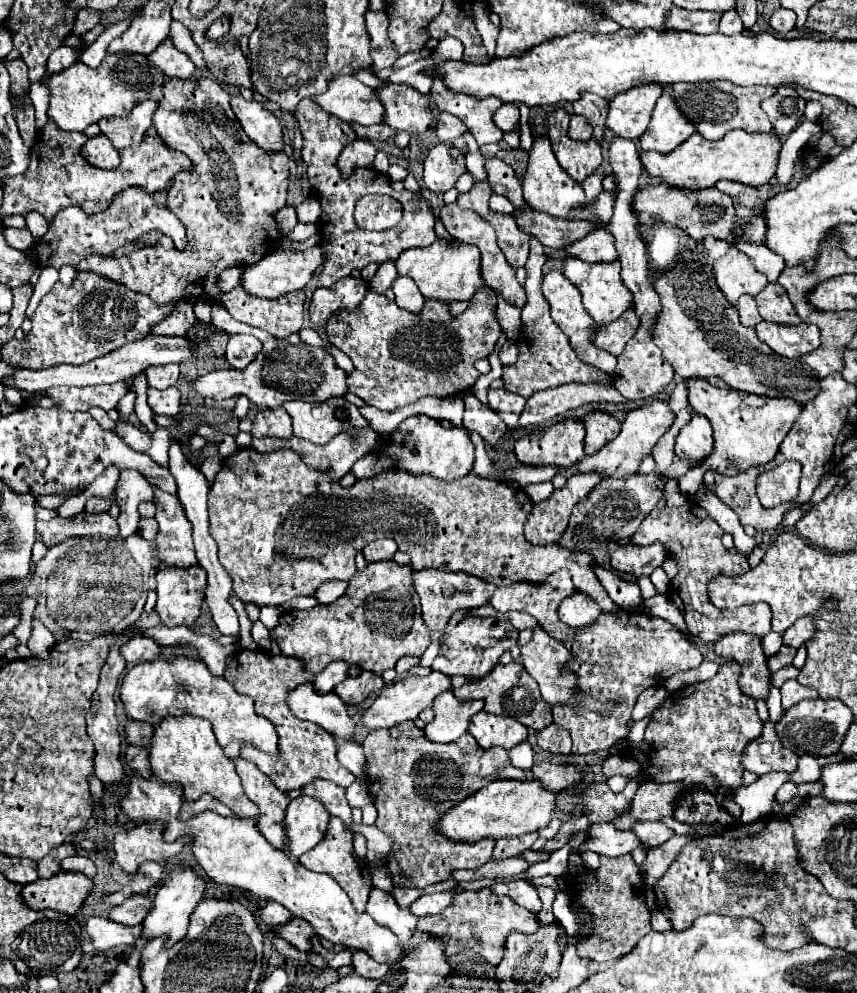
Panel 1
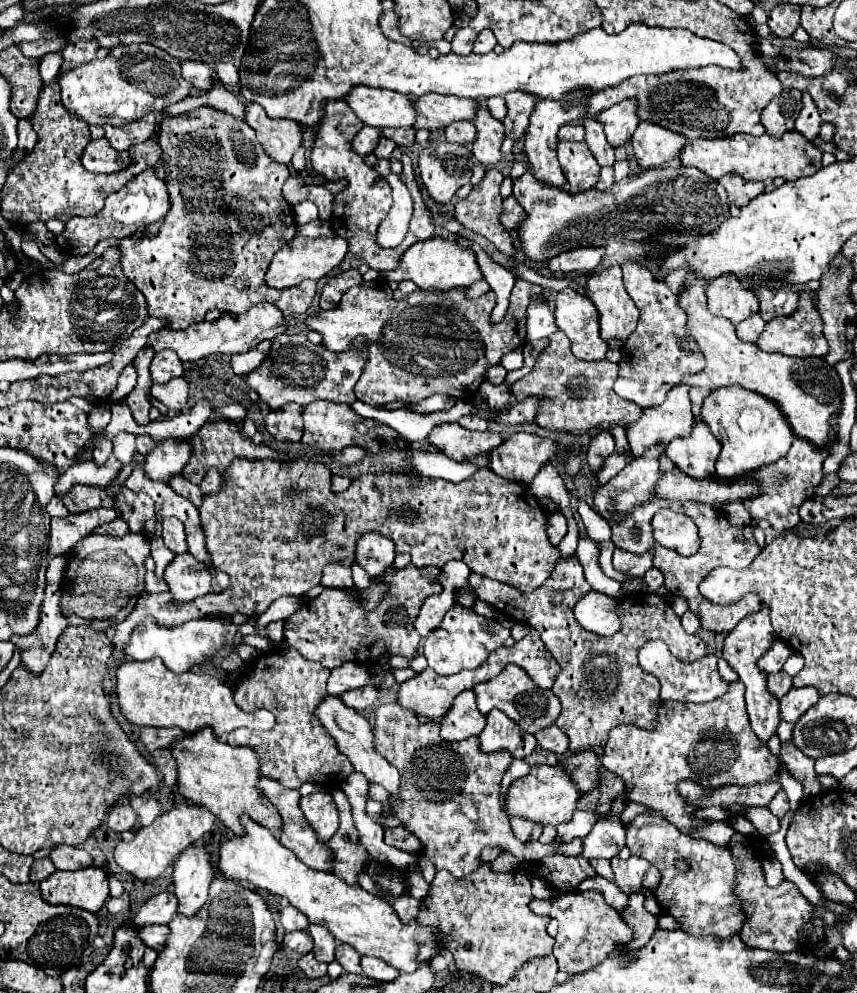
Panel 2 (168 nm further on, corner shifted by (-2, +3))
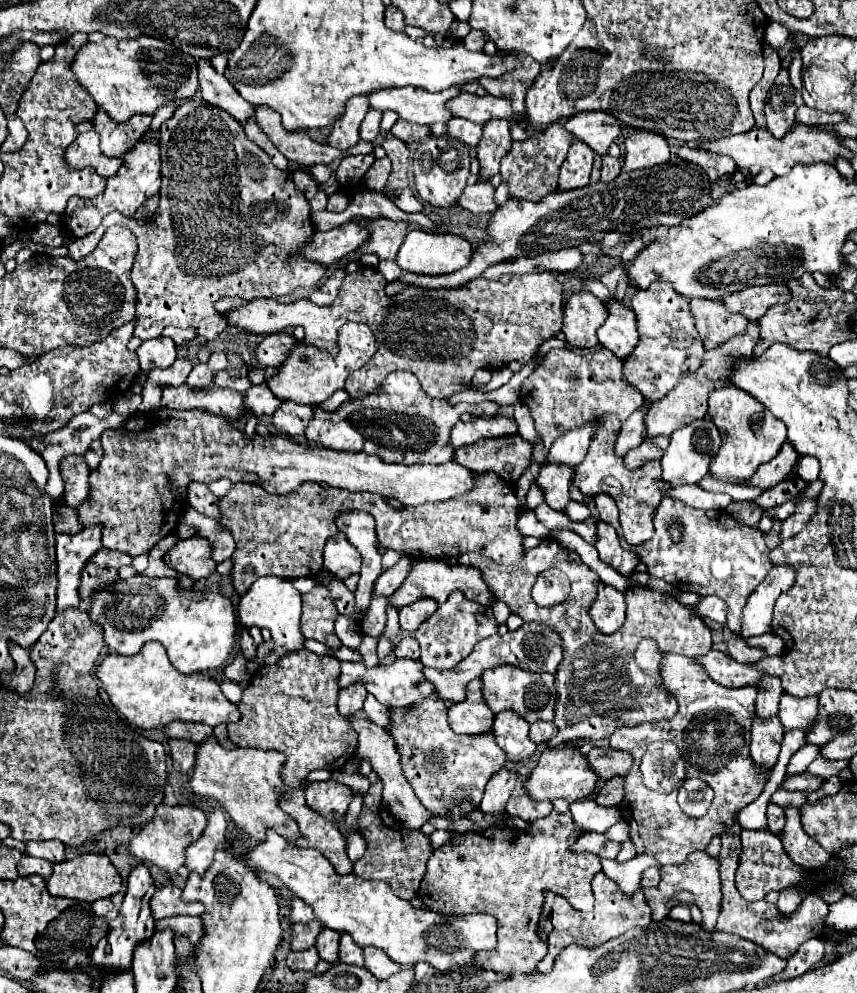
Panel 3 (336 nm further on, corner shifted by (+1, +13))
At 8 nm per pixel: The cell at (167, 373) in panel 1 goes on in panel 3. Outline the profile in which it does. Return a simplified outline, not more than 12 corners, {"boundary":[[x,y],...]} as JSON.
{"boundary":[[165,336],[137,348],[141,370],[169,368],[177,358],[175,342]]}

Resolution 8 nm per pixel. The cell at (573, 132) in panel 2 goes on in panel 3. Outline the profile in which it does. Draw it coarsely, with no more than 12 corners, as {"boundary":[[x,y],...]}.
{"boundary":[[559,122],[501,158],[509,194],[555,190],[573,134]]}

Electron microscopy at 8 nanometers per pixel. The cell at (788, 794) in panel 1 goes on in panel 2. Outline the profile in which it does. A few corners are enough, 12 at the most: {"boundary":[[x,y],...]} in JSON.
{"boundary":[[778,792],[768,804],[774,816],[782,816],[790,810],[786,792]]}

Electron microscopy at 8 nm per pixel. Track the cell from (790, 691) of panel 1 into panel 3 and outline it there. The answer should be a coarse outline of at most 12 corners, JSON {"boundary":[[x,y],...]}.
{"boundary":[[783,694],[779,720],[785,730],[807,730],[817,714],[815,696]]}

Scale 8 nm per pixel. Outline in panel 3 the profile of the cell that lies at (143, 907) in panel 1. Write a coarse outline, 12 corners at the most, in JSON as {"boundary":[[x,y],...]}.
{"boundary":[[163,886],[151,898],[155,920],[199,916],[203,904],[181,900],[181,888]]}

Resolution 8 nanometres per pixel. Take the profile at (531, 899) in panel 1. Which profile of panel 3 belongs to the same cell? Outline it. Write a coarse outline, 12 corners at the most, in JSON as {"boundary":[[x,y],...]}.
{"boundary":[[603,872],[593,878],[593,912],[555,898],[549,972],[569,944],[601,946],[651,924],[643,890],[627,896]]}

